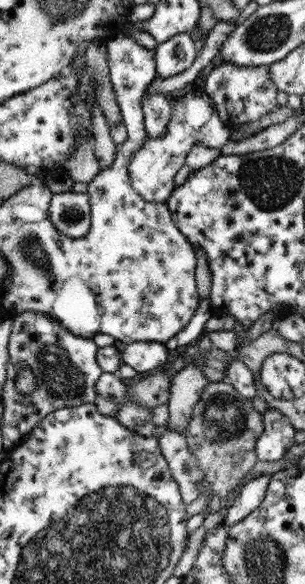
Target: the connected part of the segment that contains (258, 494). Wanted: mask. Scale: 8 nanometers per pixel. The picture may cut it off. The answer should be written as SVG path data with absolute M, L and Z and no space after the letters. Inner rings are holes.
M258 474L258 476L250 478L250 480L246 480L246 484L236 494L236 498L234 498L228 513L226 513L225 525L236 525L250 512L258 508L265 498L270 477L270 474Z

